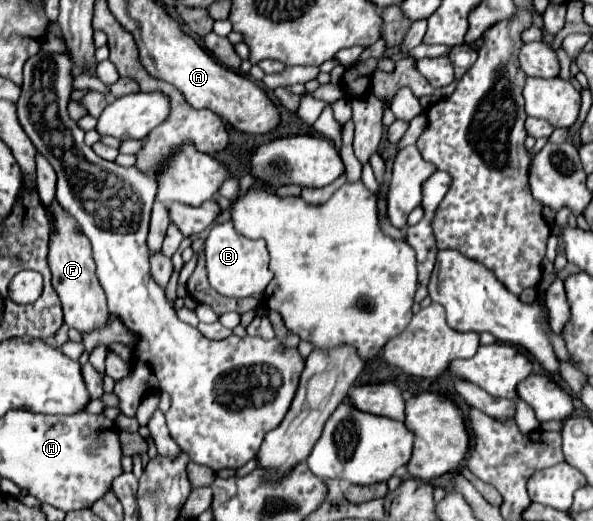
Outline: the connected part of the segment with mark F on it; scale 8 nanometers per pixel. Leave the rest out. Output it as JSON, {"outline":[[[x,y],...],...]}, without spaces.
{"outline":[[[56,202],[50,206],[50,210],[56,216],[56,228],[50,232],[48,264],[52,270],[52,284],[62,302],[64,324],[78,330],[80,334],[102,330],[108,324],[108,306],[106,306],[104,290],[96,278],[96,264],[92,260],[90,242],[78,232],[78,224],[74,224],[74,220],[66,220],[66,216],[58,212]]]}

